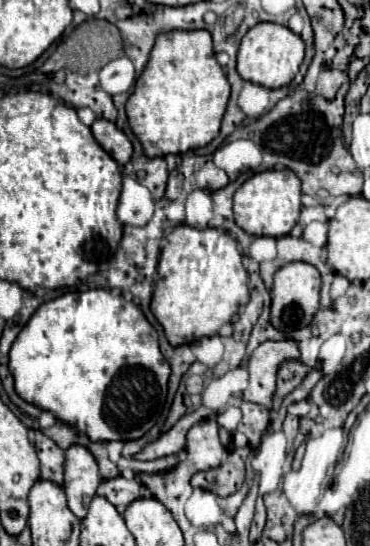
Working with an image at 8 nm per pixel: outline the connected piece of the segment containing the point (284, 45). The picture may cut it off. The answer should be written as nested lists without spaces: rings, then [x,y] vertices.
[[[257,23],[241,39],[241,47],[237,51],[237,71],[245,81],[259,83],[267,89],[277,89],[287,85],[297,75],[303,57],[305,57],[305,43],[289,27],[279,23]]]

